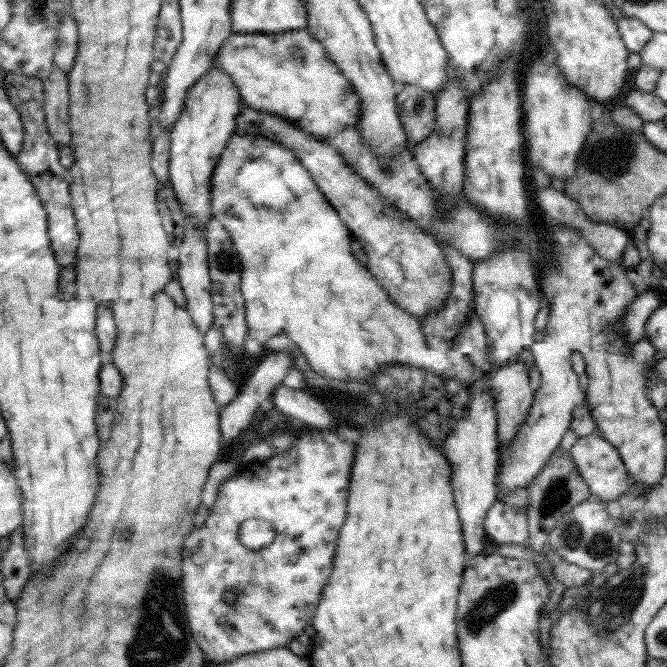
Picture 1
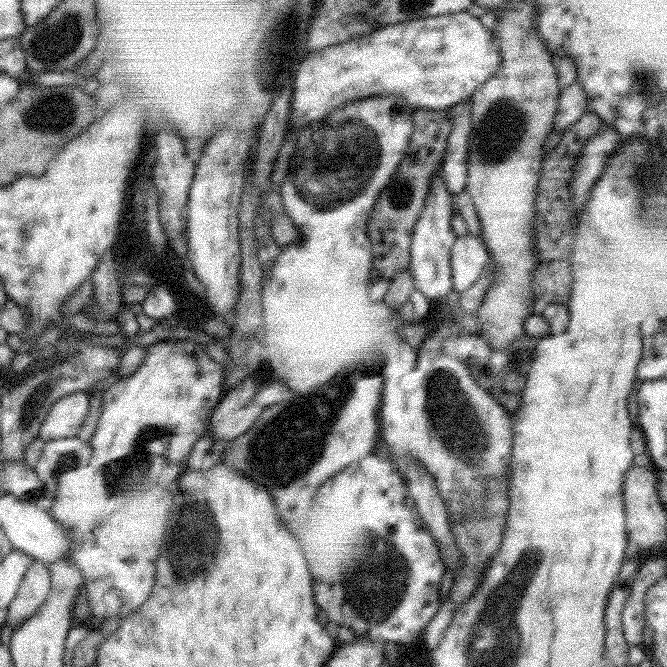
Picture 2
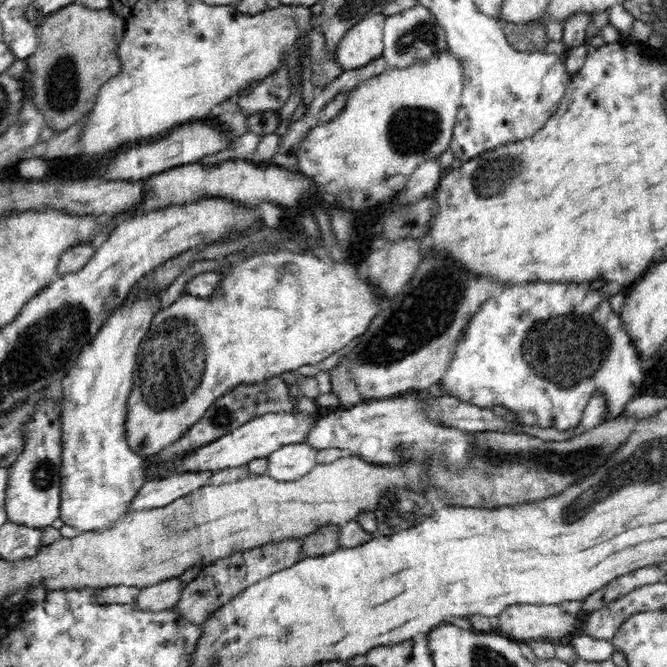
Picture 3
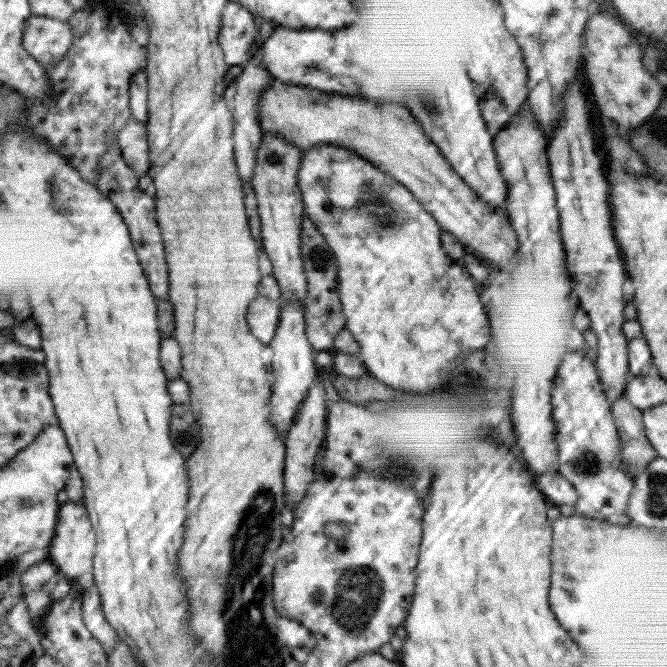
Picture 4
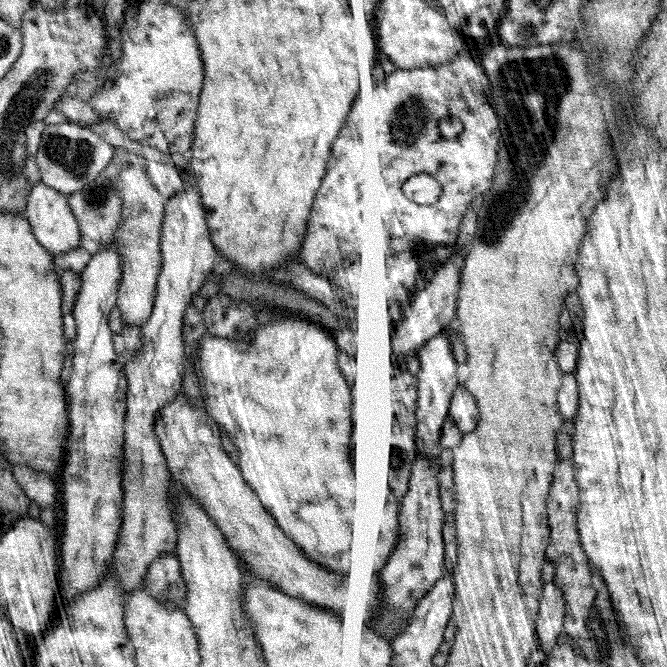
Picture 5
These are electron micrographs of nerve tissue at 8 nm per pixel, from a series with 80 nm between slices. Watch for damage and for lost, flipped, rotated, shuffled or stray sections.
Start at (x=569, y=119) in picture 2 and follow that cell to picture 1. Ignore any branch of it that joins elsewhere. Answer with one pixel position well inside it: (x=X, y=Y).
(x=57, y=93)

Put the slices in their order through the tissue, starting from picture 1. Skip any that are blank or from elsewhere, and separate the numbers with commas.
1, 5, 4, 3, 2

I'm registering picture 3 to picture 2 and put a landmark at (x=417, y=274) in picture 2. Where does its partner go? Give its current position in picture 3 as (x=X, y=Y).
(x=290, y=414)

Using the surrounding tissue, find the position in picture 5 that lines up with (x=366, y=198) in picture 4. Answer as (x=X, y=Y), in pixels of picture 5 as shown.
(x=306, y=508)

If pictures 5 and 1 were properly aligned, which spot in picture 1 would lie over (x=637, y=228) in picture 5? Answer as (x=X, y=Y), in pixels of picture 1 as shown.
(x=50, y=514)

